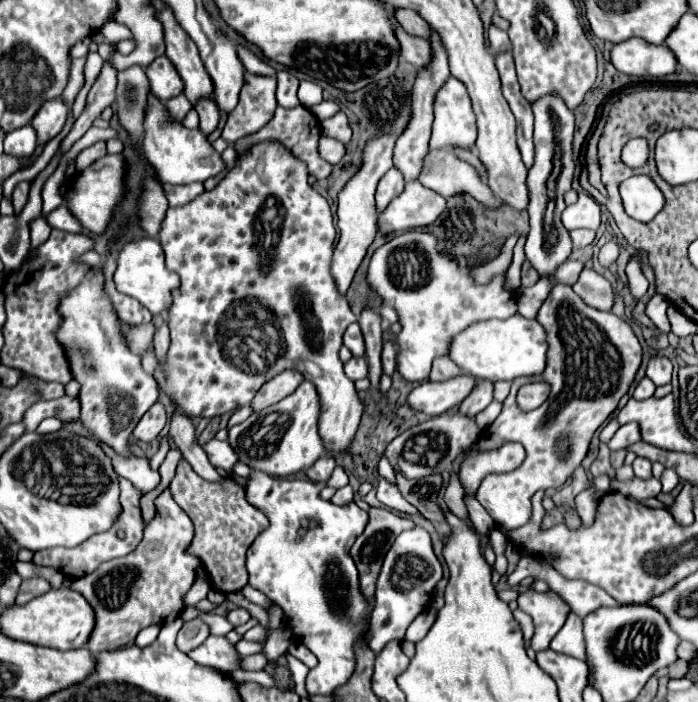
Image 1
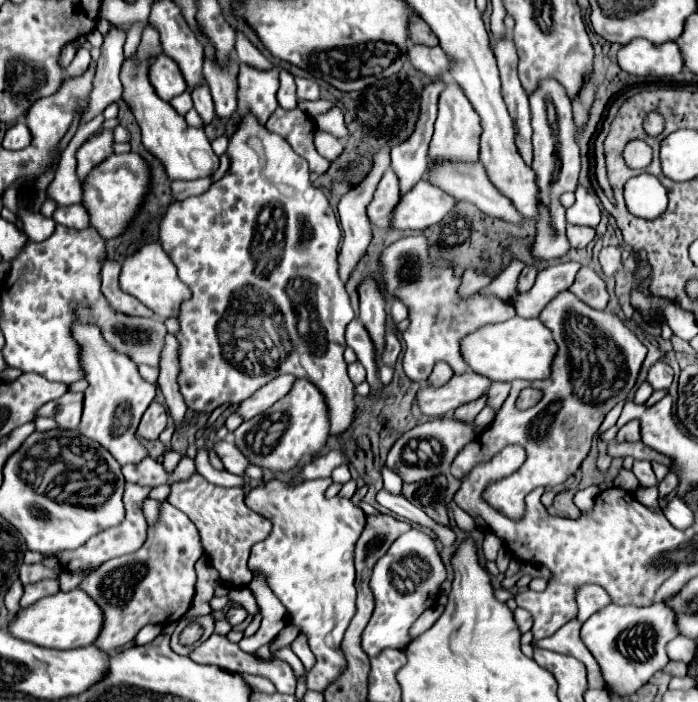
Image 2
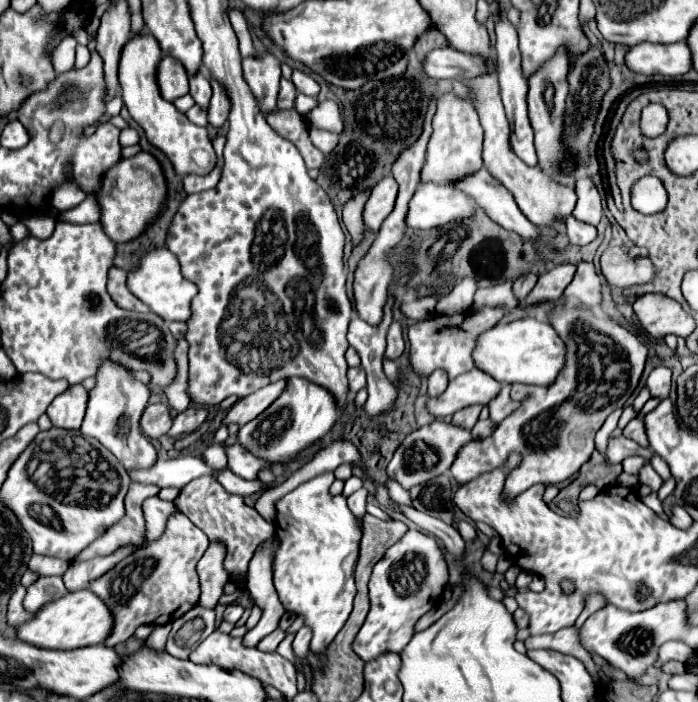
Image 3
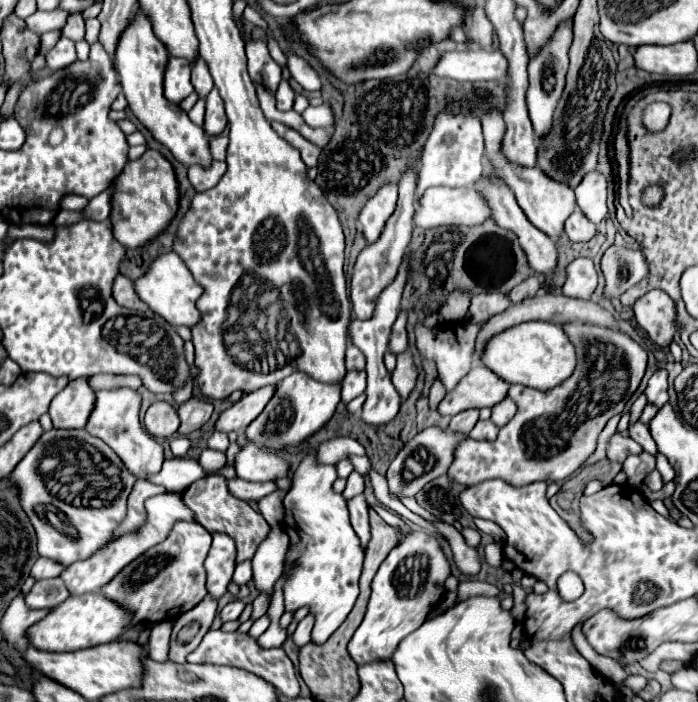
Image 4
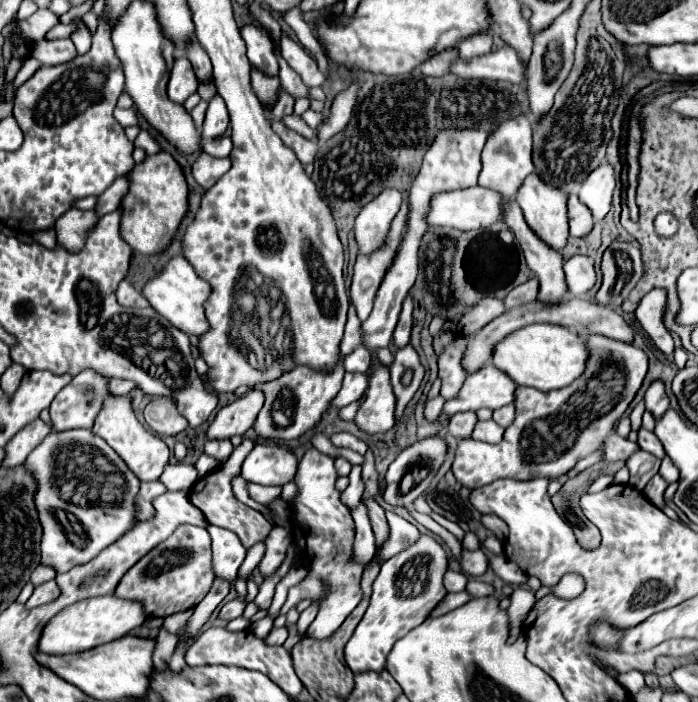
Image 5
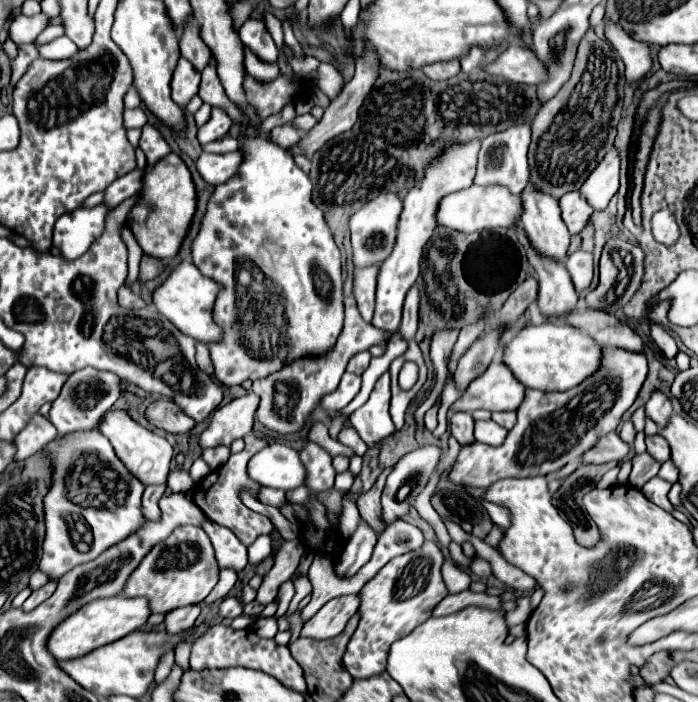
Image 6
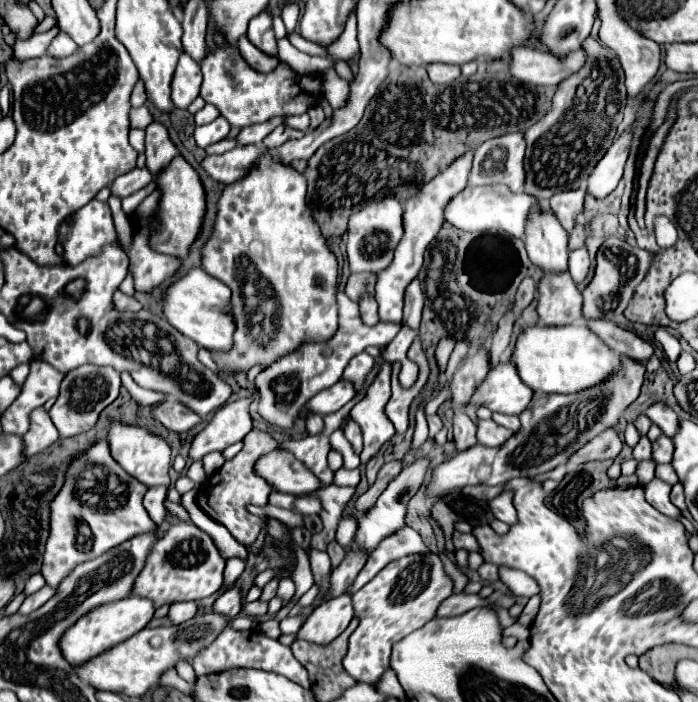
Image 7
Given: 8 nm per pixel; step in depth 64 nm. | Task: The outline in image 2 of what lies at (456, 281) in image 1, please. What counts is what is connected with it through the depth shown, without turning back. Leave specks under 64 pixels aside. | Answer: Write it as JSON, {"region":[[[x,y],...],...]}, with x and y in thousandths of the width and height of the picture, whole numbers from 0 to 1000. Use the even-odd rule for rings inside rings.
{"region":[[[605,333],[579,336],[570,345],[553,350],[542,368],[544,376],[544,405],[553,410],[556,419],[570,425],[585,436],[585,467],[576,476],[579,484],[579,533],[607,547],[628,513],[642,516],[653,533],[668,530],[665,513],[659,513],[659,481],[682,467],[702,462],[702,459],[722,459],[739,450],[739,442],[731,430],[711,425],[711,422],[691,422],[679,416],[670,425],[656,419],[662,396],[650,390],[650,379],[622,379],[613,368],[613,339]]]}

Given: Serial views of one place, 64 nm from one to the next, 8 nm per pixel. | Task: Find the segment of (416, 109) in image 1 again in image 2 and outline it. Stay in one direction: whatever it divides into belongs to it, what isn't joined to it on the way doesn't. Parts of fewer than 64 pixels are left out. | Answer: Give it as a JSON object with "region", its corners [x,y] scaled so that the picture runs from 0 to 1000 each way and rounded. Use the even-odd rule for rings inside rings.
{"region":[[[628,108],[619,111],[619,117],[607,120],[607,128],[602,134],[602,165],[596,174],[593,188],[585,199],[573,202],[567,211],[562,211],[562,242],[573,254],[576,276],[596,262],[610,239],[613,239],[613,205],[619,197],[619,179],[625,171],[625,145],[630,131],[639,125],[642,111]]]}

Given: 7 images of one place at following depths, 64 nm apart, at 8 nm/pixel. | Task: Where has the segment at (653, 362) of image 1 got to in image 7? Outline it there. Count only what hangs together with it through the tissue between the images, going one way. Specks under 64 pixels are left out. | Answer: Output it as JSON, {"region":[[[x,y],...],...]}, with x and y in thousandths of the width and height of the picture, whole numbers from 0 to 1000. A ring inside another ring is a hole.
{"region":[[[951,573],[934,575],[934,578],[926,584],[926,593],[928,593],[937,604],[943,604],[946,613],[948,613],[954,621],[963,621],[963,615],[968,615],[968,598],[971,598],[971,593],[968,593],[968,587],[966,587],[960,578],[954,578]]]}

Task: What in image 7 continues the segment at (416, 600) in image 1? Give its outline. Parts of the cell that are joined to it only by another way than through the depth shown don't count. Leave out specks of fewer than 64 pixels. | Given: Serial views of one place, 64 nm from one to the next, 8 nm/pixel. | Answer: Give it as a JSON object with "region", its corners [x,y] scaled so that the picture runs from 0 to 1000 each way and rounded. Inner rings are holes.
{"region":[[[622,786],[587,789],[559,801],[547,809],[524,835],[507,849],[507,872],[516,883],[513,895],[501,906],[499,932],[493,934],[493,952],[513,972],[536,974],[556,954],[562,917],[605,895],[625,877],[625,866],[648,846],[648,826],[633,809],[633,798]]]}

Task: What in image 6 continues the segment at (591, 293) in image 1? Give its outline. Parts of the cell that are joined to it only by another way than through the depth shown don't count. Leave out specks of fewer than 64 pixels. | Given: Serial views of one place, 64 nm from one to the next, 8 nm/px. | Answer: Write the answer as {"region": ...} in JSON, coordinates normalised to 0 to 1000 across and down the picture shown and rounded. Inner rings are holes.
{"region":[[[822,359],[811,368],[811,385],[817,387],[825,416],[834,416],[848,405],[851,365],[845,359]]]}

